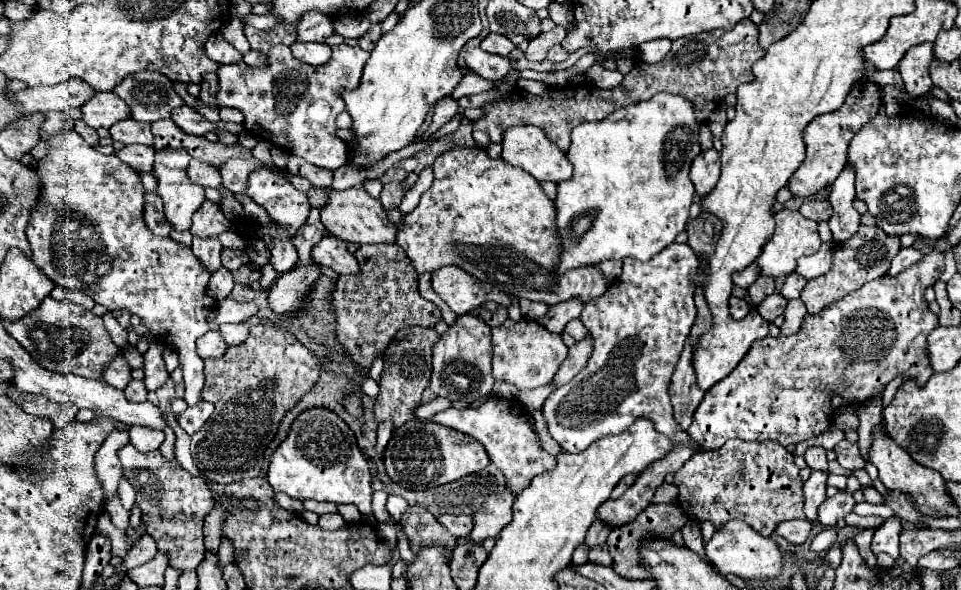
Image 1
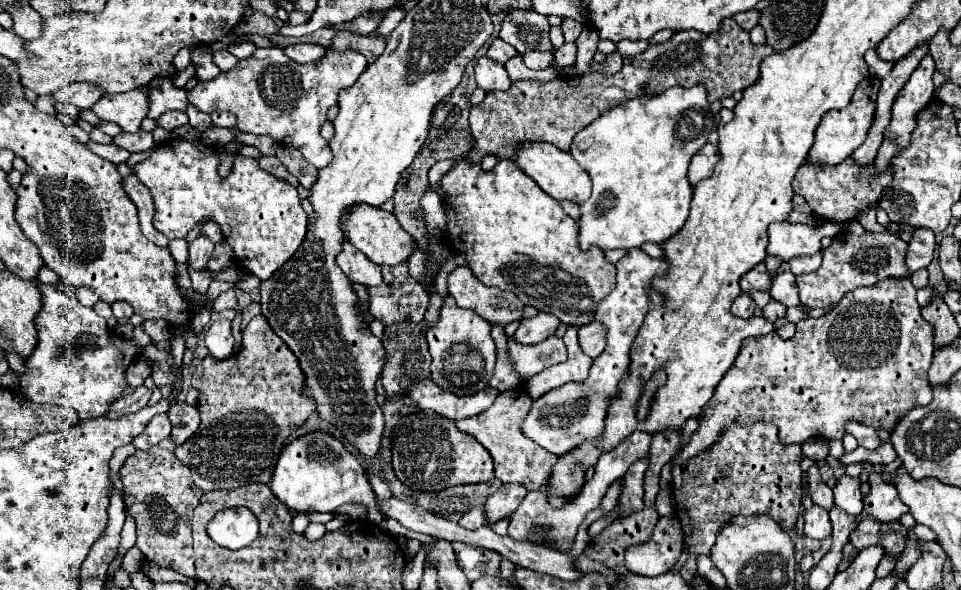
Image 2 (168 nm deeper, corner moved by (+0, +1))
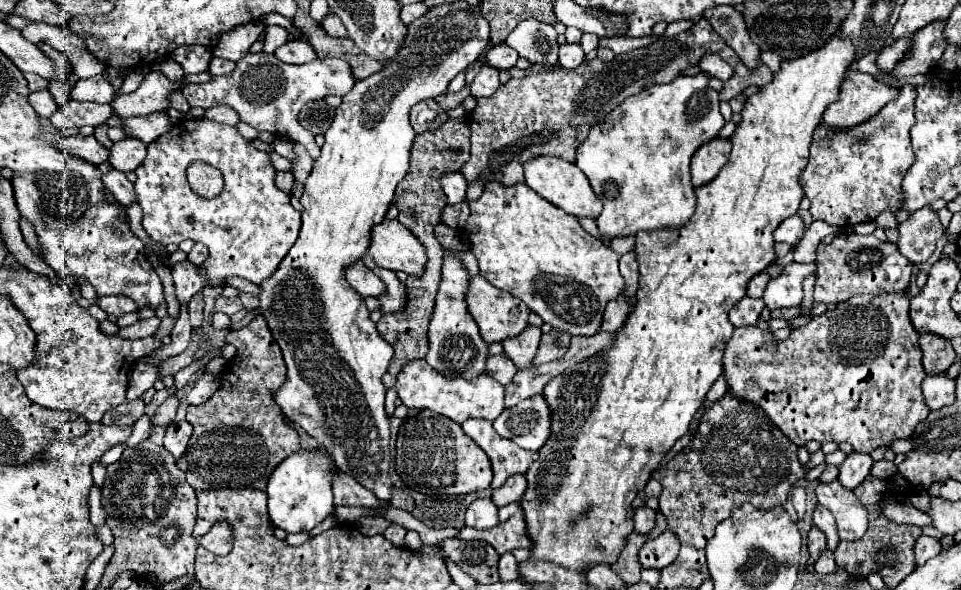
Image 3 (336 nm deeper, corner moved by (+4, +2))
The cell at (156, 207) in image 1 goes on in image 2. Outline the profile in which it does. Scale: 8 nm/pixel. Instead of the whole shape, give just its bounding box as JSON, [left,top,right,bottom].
[123,174,169,247]

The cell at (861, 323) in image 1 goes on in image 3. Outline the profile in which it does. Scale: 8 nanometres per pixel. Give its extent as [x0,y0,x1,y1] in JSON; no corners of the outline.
[723,291,929,453]

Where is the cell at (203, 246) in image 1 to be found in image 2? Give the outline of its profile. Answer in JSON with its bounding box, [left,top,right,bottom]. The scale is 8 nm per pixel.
[189,268,213,294]

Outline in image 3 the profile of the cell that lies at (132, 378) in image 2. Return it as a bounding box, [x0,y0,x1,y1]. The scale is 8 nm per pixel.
[149,305,191,361]

